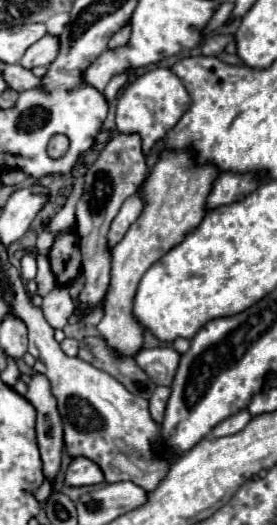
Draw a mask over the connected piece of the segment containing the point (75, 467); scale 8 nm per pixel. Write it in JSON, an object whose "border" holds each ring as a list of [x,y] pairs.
{"border":[[[75,457],[65,473],[65,485],[81,487],[81,485],[99,485],[105,483],[101,467],[85,457]]]}

